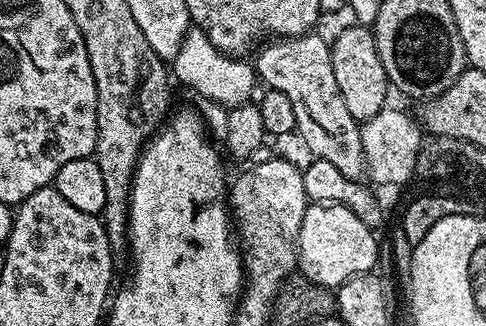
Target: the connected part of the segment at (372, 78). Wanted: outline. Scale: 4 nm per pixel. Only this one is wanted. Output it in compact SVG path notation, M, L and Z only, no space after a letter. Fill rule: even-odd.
M351 26L344 28L331 41L332 61L334 62L334 79L338 82L338 91L346 102L346 110L358 122L374 118L389 103L390 85L382 58L378 58L376 38L373 29L368 26Z

